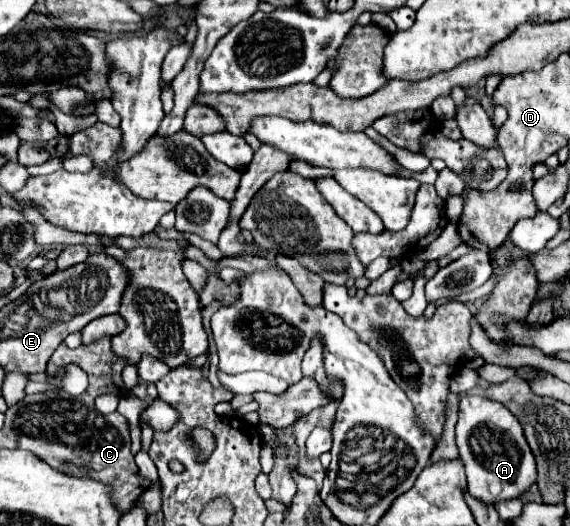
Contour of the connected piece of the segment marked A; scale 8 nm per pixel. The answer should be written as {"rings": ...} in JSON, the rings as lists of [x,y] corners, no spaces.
{"rings":[[[462,395],[460,417],[456,425],[456,443],[466,467],[468,491],[474,499],[494,505],[504,499],[522,495],[536,483],[534,455],[522,435],[516,417],[504,405],[478,395]]]}

